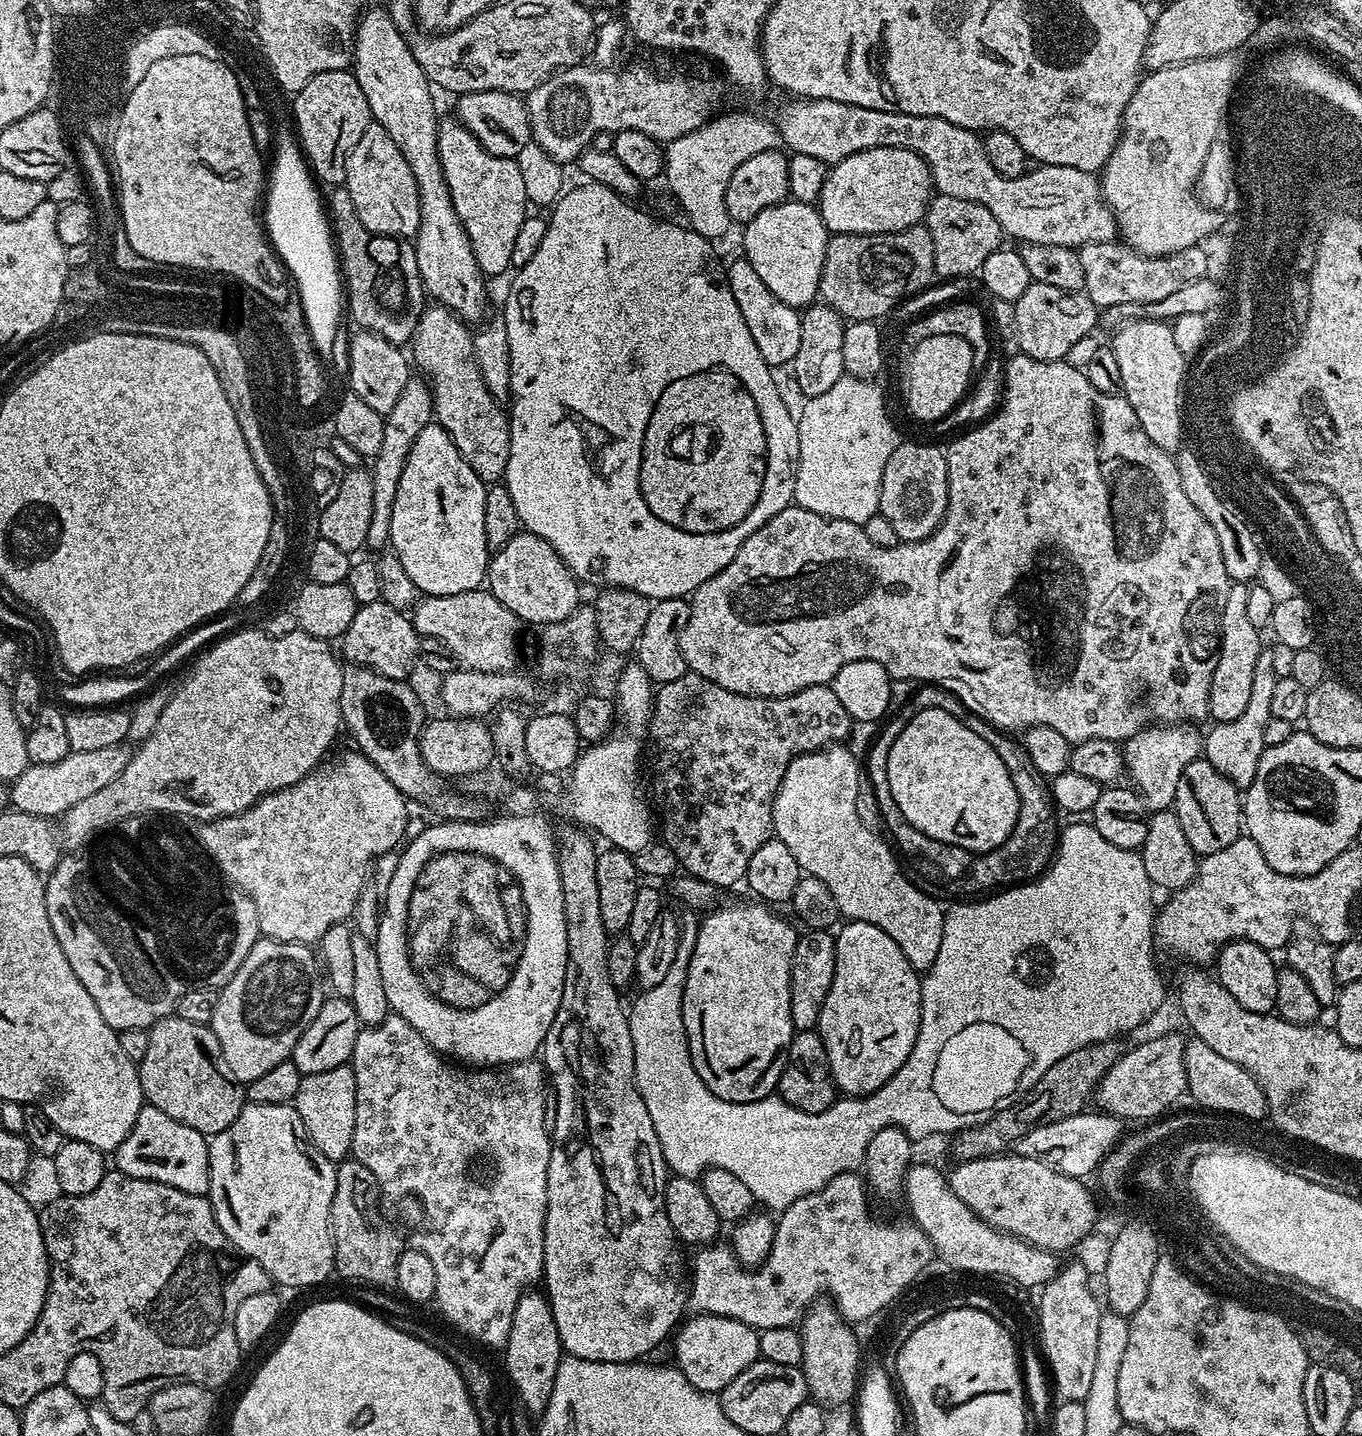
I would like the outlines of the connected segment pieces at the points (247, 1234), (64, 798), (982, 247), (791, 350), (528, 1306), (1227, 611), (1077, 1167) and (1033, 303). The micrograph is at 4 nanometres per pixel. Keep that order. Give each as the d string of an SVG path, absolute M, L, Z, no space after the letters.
M245 1103L244 1109L222 1130L217 1136L211 1137L208 1145L208 1169L210 1170L210 1186L208 1187L208 1199L212 1202L212 1209L216 1215L218 1226L222 1234L226 1234L228 1243L241 1256L247 1256L250 1260L256 1260L266 1269L277 1285L285 1284L288 1288L312 1288L320 1284L329 1275L333 1275L336 1266L336 1251L332 1241L332 1203L334 1202L334 1190L336 1189L336 1164L321 1156L306 1134L306 1126L302 1126L302 1118L298 1118L295 1107L292 1104L254 1104Z
M106 746L106 750L82 750L69 752L62 762L49 764L29 763L23 774L10 784L10 804L17 812L60 818L70 806L82 802L82 798L90 798L90 794L98 794L102 786L110 786L118 774L128 765L129 750L124 746Z
M937 195L928 205L926 227L934 242L934 266L940 278L979 273L982 262L1002 247L1002 233L994 214L978 202Z
M737 258L732 265L727 265L726 279L730 286L730 294L734 294L734 302L738 302L738 310L742 310L742 319L758 345L758 354L769 366L776 364L791 365L794 354L798 354L798 342L802 339L801 313L786 302L776 300L770 294L770 286L758 278L754 266L743 258Z
M525 1290L522 1298L518 1298L518 1306L514 1306L514 1322L510 1326L510 1338L502 1349L502 1355L508 1380L516 1387L514 1396L527 1400L529 1408L544 1409L544 1401L554 1390L562 1349L547 1295L543 1291L532 1291L536 1290Z
M1233 583L1224 599L1224 608L1220 611L1220 650L1212 665L1208 707L1209 717L1216 722L1234 722L1234 718L1238 718L1238 714L1246 710L1246 702L1250 699L1250 686L1254 682L1254 666L1258 663L1258 654L1262 651L1261 629L1254 627L1250 618L1246 618L1248 590L1247 583Z
M1085 1110L1070 1118L1062 1118L1058 1122L1039 1124L1030 1134L1018 1138L1014 1145L1015 1155L1022 1158L1034 1158L1034 1162L1042 1162L1042 1166L1050 1166L1050 1170L1058 1170L1067 1176L1088 1178L1097 1171L1104 1156L1122 1137L1121 1117L1111 1115L1103 1110Z
M1032 283L1022 294L1022 298L1014 301L1016 308L1016 340L1020 343L1019 351L1035 360L1063 360L1075 344L1080 344L1092 332L1092 327L1098 324L1098 309L1090 302L1084 292L1058 290L1058 286Z

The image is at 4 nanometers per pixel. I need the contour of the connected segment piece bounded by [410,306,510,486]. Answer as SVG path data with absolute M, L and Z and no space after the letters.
M428 306L420 315L410 341L410 356L421 368L432 390L432 415L454 442L458 454L485 485L503 481L510 462L509 413L492 396L475 360L473 333L455 312L443 306Z

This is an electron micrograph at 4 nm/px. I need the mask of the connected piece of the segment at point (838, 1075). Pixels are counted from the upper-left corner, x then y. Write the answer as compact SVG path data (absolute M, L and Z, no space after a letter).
M870 922L845 923L835 933L835 938L834 982L830 982L830 994L826 994L826 1002L822 1002L818 1031L830 1058L832 1081L845 1097L859 1098L890 1082L906 1058L910 1058L910 1050L914 1050L920 1033L922 980L910 966L906 954L898 950L898 942L894 942L890 934L878 930L878 926L870 926Z

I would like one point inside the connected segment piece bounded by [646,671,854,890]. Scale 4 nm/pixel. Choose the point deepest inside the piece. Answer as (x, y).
(718, 758)

